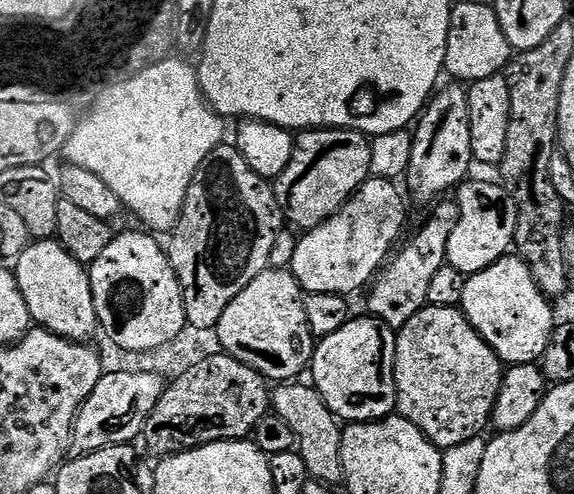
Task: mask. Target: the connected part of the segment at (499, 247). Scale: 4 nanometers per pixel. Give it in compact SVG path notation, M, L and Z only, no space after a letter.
M465 181L455 195L454 201L460 211L450 232L446 259L447 265L458 268L458 272L465 276L490 268L490 264L505 257L513 249L516 240L516 205L508 191L499 181L472 181Z

